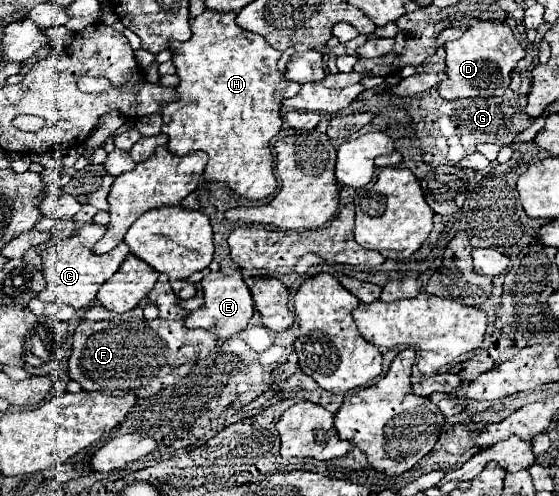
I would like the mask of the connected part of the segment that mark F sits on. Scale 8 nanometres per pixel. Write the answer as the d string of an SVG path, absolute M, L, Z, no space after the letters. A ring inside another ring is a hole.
M159 275L149 297L123 315L107 311L103 305L87 309L73 333L73 353L69 357L71 379L75 379L85 391L111 395L115 393L117 381L117 387L133 389L137 397L153 401L155 395L167 393L169 387L175 387L185 373L193 373L193 365L201 359L205 361L205 357L217 349L217 343L225 341L205 329L187 329L183 321L187 313L189 311L179 307L179 299L171 291L165 275ZM147 303L155 303L159 307L159 317L155 321L143 319L143 307Z

